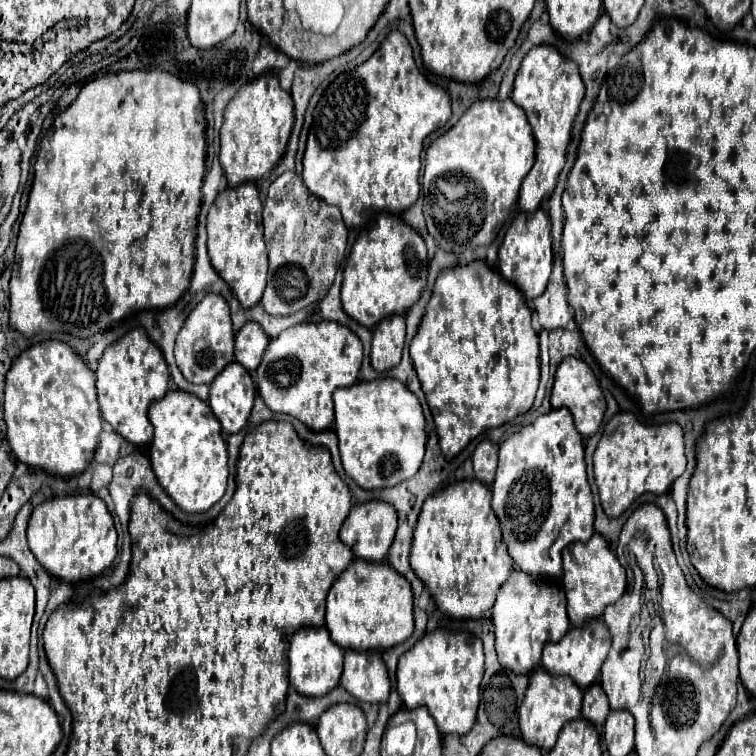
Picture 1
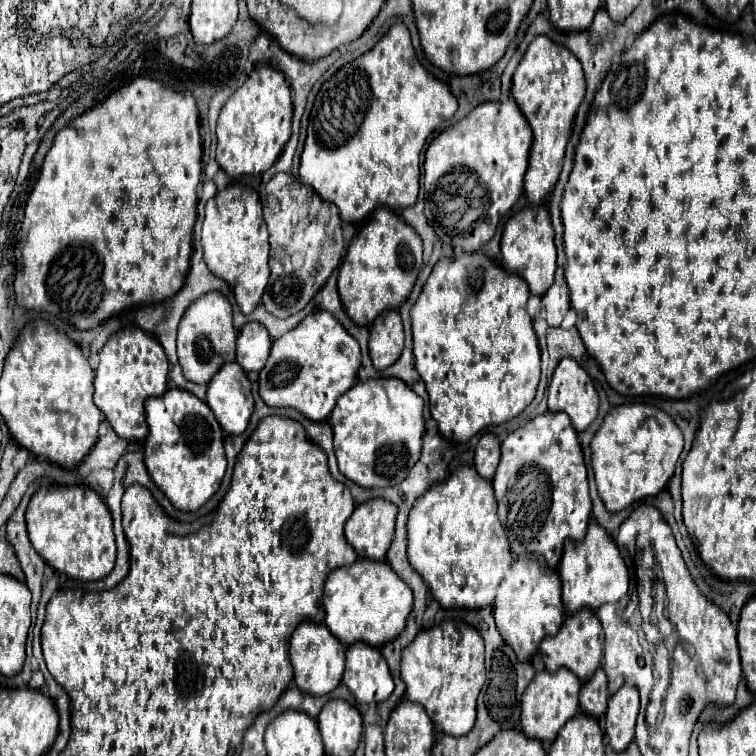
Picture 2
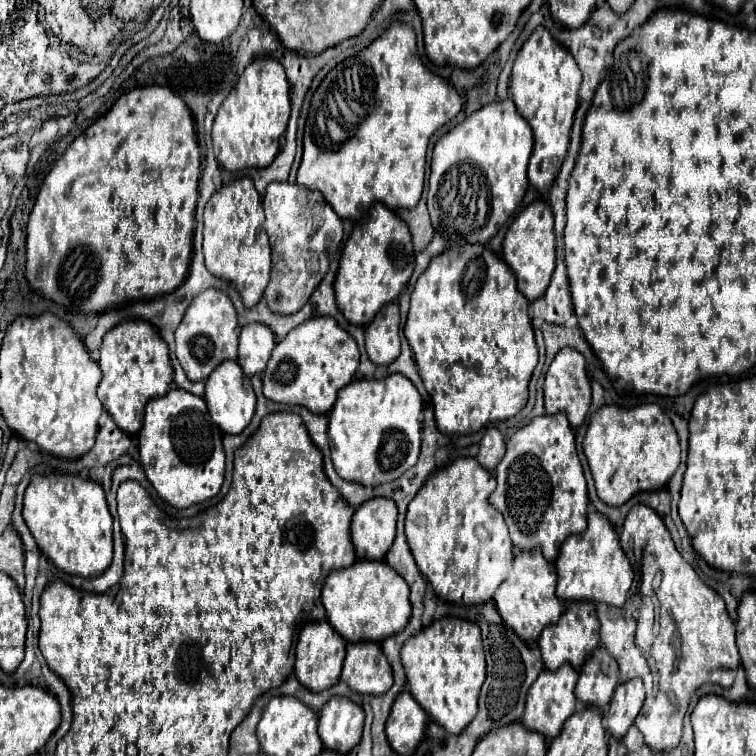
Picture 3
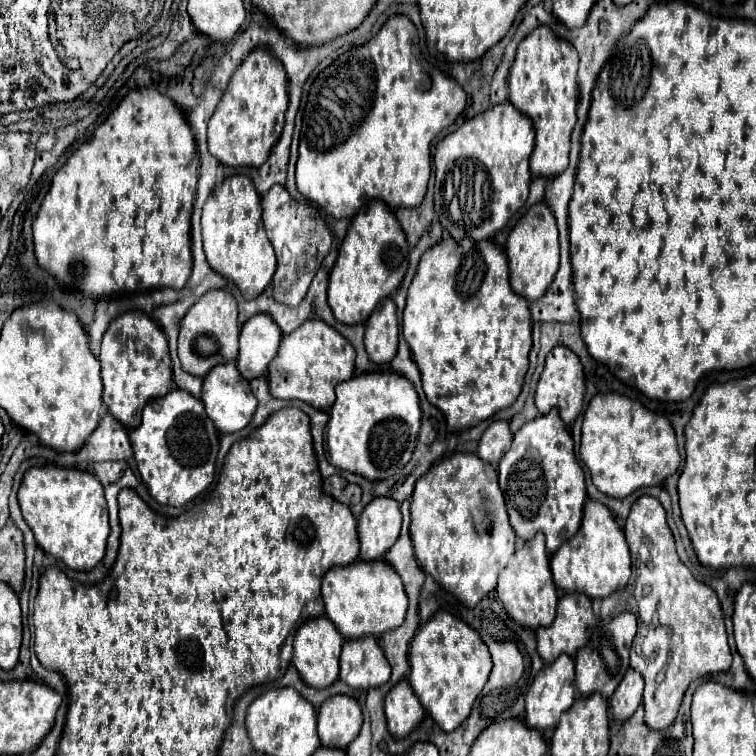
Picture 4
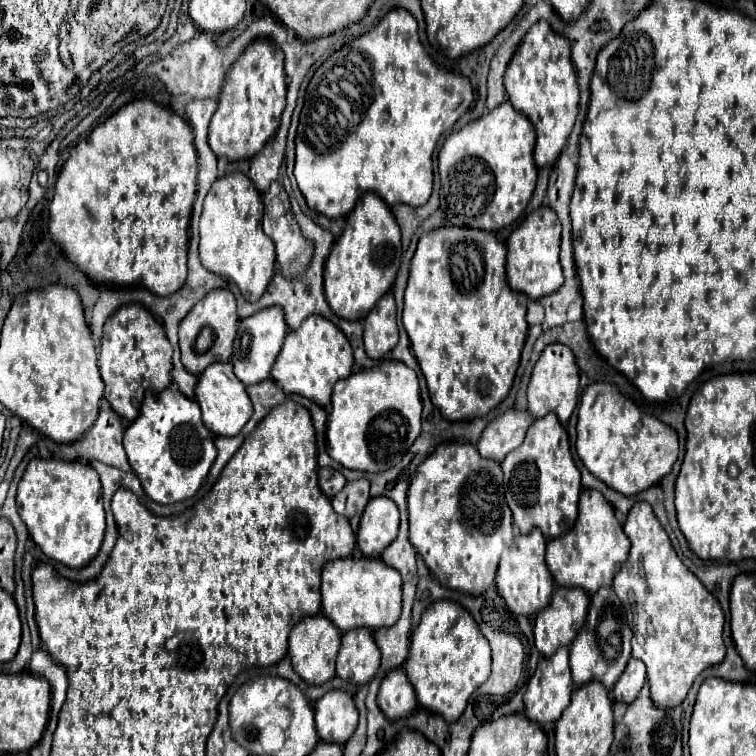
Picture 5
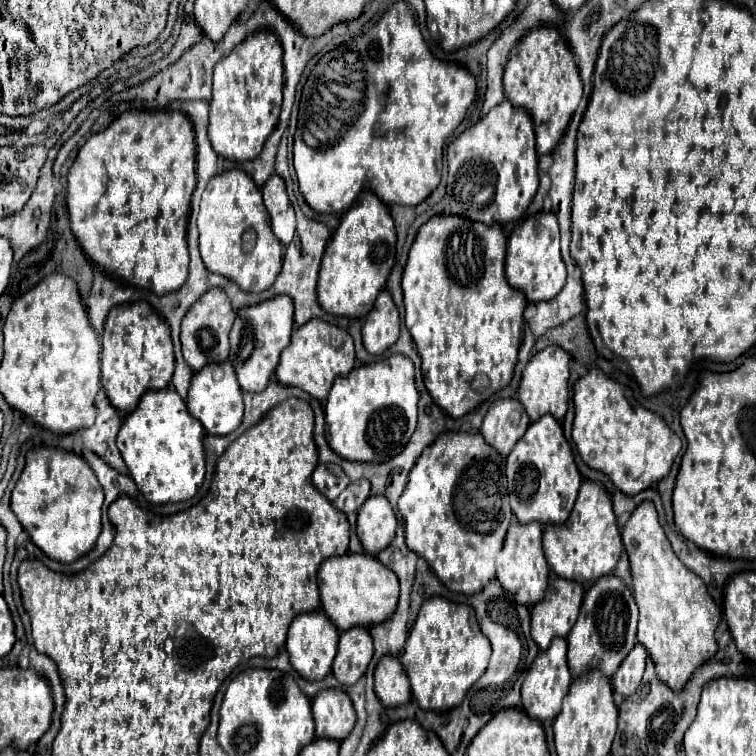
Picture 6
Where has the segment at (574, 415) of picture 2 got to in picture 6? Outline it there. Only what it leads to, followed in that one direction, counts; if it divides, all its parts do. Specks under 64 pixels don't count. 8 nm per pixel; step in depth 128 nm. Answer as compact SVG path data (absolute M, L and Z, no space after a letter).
M548 346L534 354L530 362L524 368L520 388L518 388L518 400L526 408L530 420L538 420L544 414L556 416L556 420L562 420L568 410L568 378L570 378L570 356L560 346Z

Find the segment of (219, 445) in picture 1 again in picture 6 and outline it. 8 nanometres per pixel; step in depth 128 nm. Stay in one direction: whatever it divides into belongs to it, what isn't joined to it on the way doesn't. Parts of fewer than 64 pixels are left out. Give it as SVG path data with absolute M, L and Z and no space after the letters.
M152 390L140 398L140 404L126 416L120 426L120 436L116 436L116 446L124 456L124 462L134 478L138 490L150 504L174 504L192 498L204 480L204 428L202 424L190 416L186 402L176 394L176 390Z

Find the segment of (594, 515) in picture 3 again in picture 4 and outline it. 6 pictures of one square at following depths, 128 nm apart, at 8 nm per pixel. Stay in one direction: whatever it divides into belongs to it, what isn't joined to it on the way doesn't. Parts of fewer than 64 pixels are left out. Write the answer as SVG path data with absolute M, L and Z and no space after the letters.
M596 500L584 502L582 524L578 532L564 542L558 552L552 554L550 570L554 584L562 592L584 592L588 598L606 598L618 588L624 588L630 580L630 550L624 540L622 528L616 524L614 514Z

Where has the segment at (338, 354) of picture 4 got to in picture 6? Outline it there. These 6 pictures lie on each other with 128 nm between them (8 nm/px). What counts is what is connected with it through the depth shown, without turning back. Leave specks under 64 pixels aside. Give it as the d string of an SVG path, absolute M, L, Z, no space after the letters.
M320 318L308 320L308 324L300 326L292 334L292 342L286 348L286 352L280 358L280 364L276 368L276 378L280 384L296 386L310 396L324 400L328 396L328 390L336 376L346 376L354 368L354 342L352 336L334 324L328 324Z

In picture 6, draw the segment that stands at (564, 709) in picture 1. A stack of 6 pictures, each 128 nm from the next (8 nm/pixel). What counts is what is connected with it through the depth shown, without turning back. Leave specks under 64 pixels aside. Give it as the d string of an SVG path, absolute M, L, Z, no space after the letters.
M556 638L556 640L552 640L548 650L538 652L538 656L534 658L534 662L522 682L522 706L524 706L526 714L532 716L534 720L540 720L540 722L554 720L556 714L560 712L562 698L566 696L570 682L572 682L572 676L566 666L566 640Z

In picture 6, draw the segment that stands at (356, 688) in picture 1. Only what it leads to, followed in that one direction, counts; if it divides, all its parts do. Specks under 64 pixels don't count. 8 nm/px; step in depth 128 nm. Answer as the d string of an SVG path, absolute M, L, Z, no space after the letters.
M350 628L340 634L338 654L334 658L332 672L340 684L352 686L366 672L372 660L374 648L368 628Z

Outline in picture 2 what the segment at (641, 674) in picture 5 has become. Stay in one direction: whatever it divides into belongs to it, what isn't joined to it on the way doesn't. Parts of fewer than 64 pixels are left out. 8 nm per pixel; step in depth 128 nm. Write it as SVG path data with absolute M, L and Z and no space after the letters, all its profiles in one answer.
M624 684L614 696L610 696L606 710L606 734L614 752L626 750L632 742L638 710L640 694L636 684Z

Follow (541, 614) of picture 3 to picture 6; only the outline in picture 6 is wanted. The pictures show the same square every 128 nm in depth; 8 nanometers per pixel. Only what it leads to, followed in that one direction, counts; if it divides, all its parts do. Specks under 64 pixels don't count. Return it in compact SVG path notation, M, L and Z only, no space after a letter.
M512 520L508 528L508 536L504 538L504 548L496 556L496 566L498 566L498 580L502 588L516 598L518 604L532 606L536 604L548 586L548 562L544 560L544 548L542 548L542 524L540 522L530 522L530 524L520 524L518 520Z

